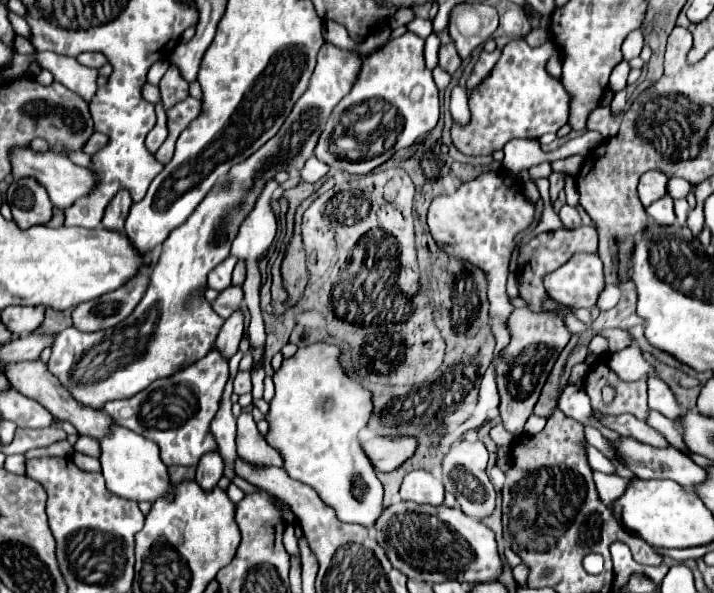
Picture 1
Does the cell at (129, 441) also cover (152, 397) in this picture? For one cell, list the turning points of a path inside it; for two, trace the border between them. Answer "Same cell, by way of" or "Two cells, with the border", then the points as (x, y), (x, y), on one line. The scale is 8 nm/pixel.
Two cells, with the border (114, 423), (140, 434), (142, 437), (147, 438), (147, 440), (156, 442), (160, 450), (161, 460), (168, 467)

